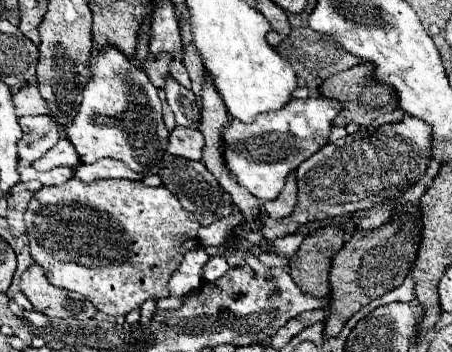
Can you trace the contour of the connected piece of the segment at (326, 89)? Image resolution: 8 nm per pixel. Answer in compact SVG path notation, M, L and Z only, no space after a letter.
M360 62L344 72L338 72L334 76L330 76L328 80L324 80L320 86L318 86L318 92L320 96L324 98L334 98L342 104L342 110L340 114L334 118L334 126L346 126L350 122L354 124L360 124L360 126L368 126L372 124L376 118L380 118L382 114L386 112L392 112L398 108L398 98L394 96L394 90L386 84L378 84L372 76L372 66L366 64L366 62Z

